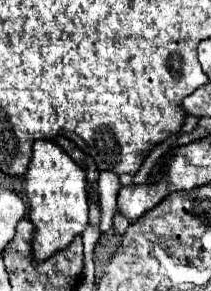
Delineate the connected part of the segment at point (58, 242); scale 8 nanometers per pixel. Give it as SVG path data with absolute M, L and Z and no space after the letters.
M37 141L33 145L33 159L25 175L27 199L29 199L29 221L35 225L31 257L33 263L47 261L55 253L69 247L75 235L81 235L87 227L87 181L83 169L53 141Z

